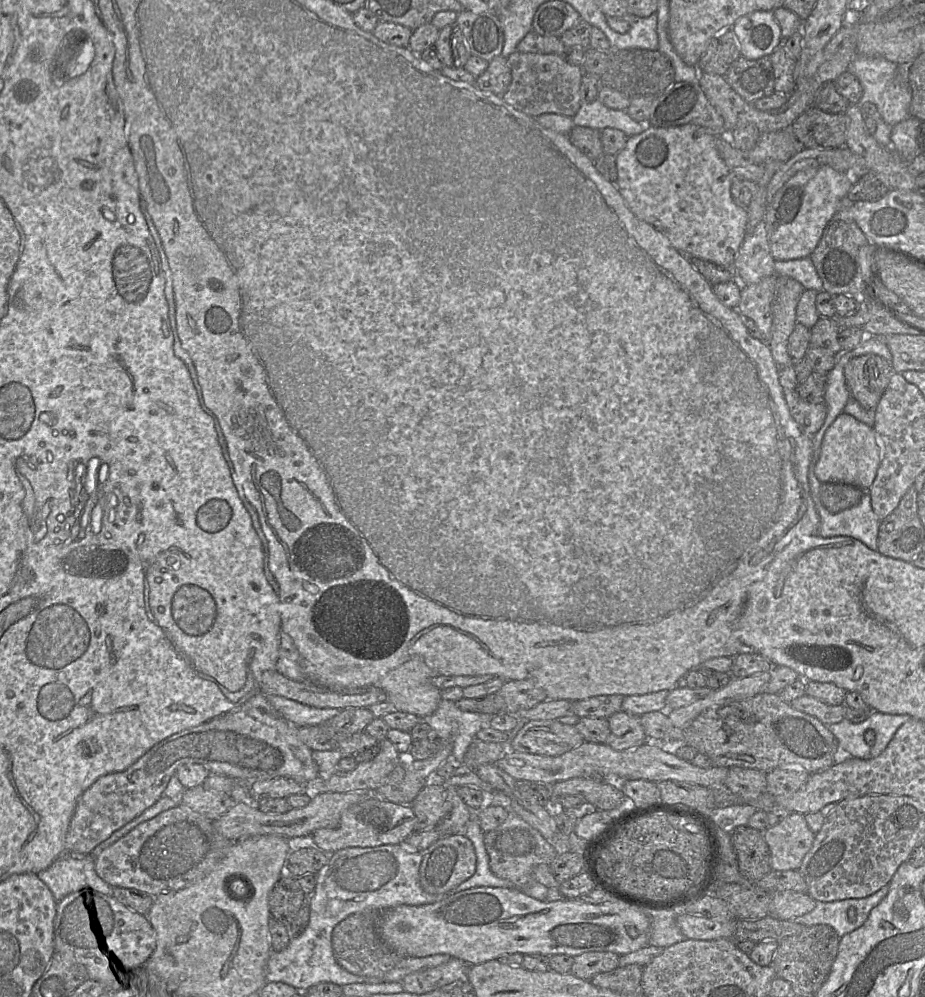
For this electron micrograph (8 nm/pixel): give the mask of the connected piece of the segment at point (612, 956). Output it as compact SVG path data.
M586 952L574 957L570 973L589 981L597 974L617 968L619 959L620 956L612 952Z

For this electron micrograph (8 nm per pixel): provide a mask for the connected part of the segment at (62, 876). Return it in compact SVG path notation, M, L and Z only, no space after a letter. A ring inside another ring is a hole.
M65 854L49 868L37 873L56 901L78 890L99 890L122 899L122 888L107 882L96 869L91 855Z

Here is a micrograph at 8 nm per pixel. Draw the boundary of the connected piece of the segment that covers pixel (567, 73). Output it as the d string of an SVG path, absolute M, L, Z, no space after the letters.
M515 51L507 58L512 80L502 99L531 117L558 114L574 117L583 100L580 95L584 71L581 66L571 65L560 54L521 53Z

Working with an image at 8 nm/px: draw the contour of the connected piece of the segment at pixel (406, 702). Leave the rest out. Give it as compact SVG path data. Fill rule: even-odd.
M414 656L385 674L377 685L397 711L428 717L442 700L441 690L432 684L435 676L420 656Z

